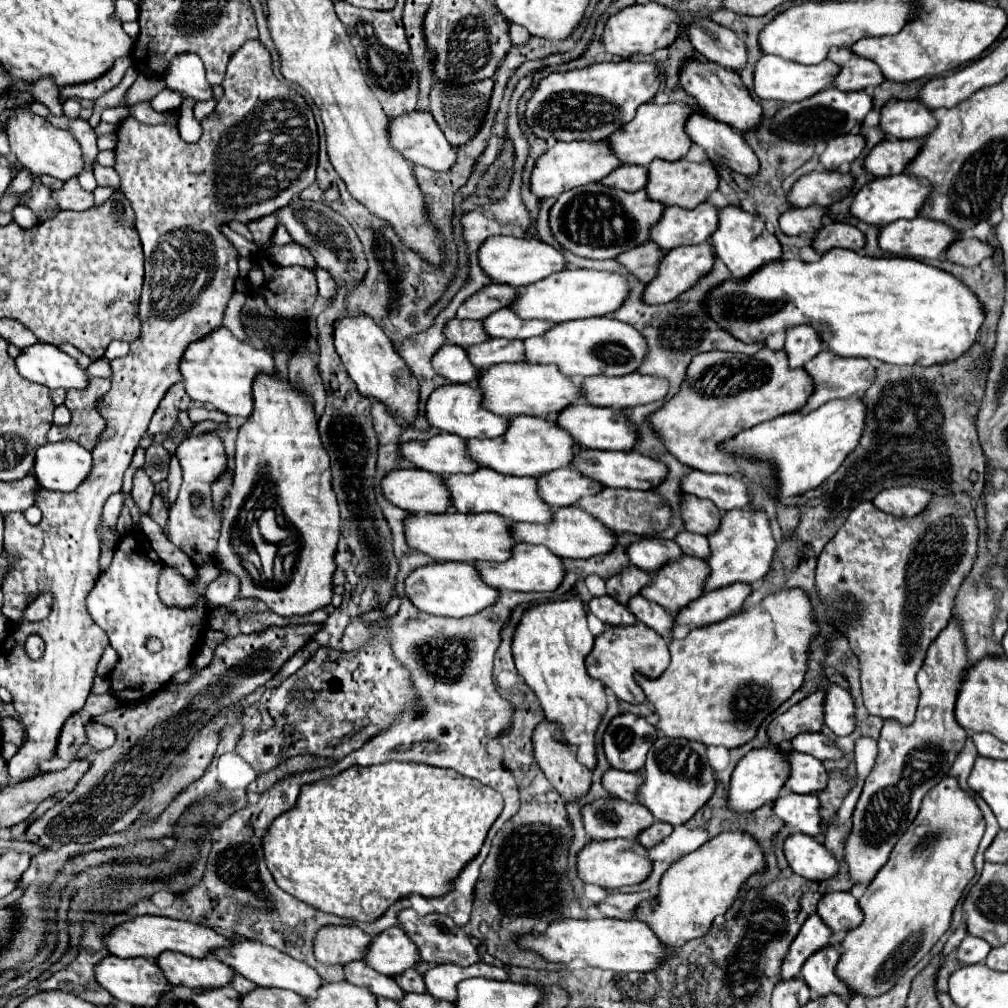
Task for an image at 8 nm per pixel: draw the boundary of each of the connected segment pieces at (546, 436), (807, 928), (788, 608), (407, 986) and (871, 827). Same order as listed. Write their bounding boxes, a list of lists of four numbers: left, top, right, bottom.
[[467,416,581,478],[781,914,833,980],[639,588,817,748],[395,970,427,994],[845,620,967,884]]

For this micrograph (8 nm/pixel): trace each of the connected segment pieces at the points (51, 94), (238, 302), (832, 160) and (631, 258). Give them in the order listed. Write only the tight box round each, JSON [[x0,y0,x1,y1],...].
[[13,78,63,116],[223,292,247,340],[821,134,865,170],[617,242,663,284]]

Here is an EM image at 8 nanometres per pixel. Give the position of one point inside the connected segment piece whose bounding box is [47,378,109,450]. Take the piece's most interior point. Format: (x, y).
(86, 426)

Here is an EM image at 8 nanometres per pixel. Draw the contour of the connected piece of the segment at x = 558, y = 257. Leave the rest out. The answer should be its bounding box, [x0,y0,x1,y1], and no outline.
[479,236,567,288]

